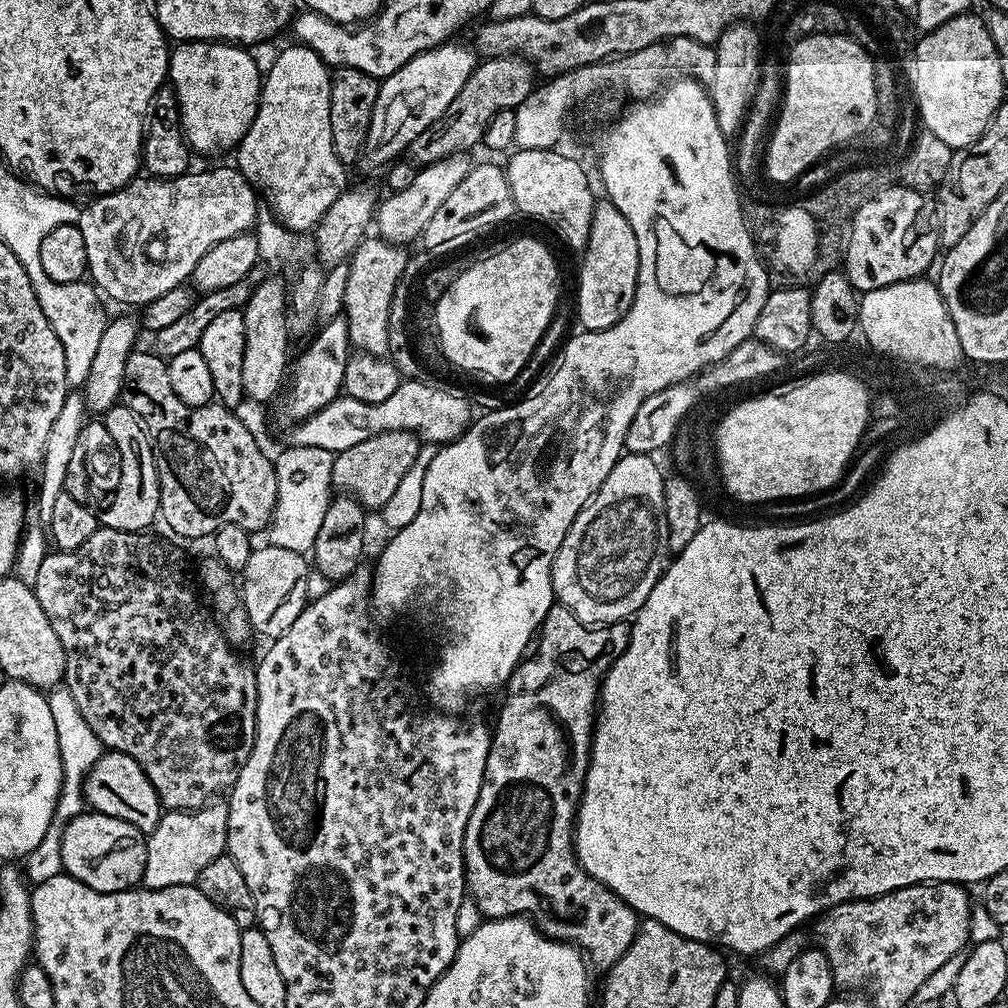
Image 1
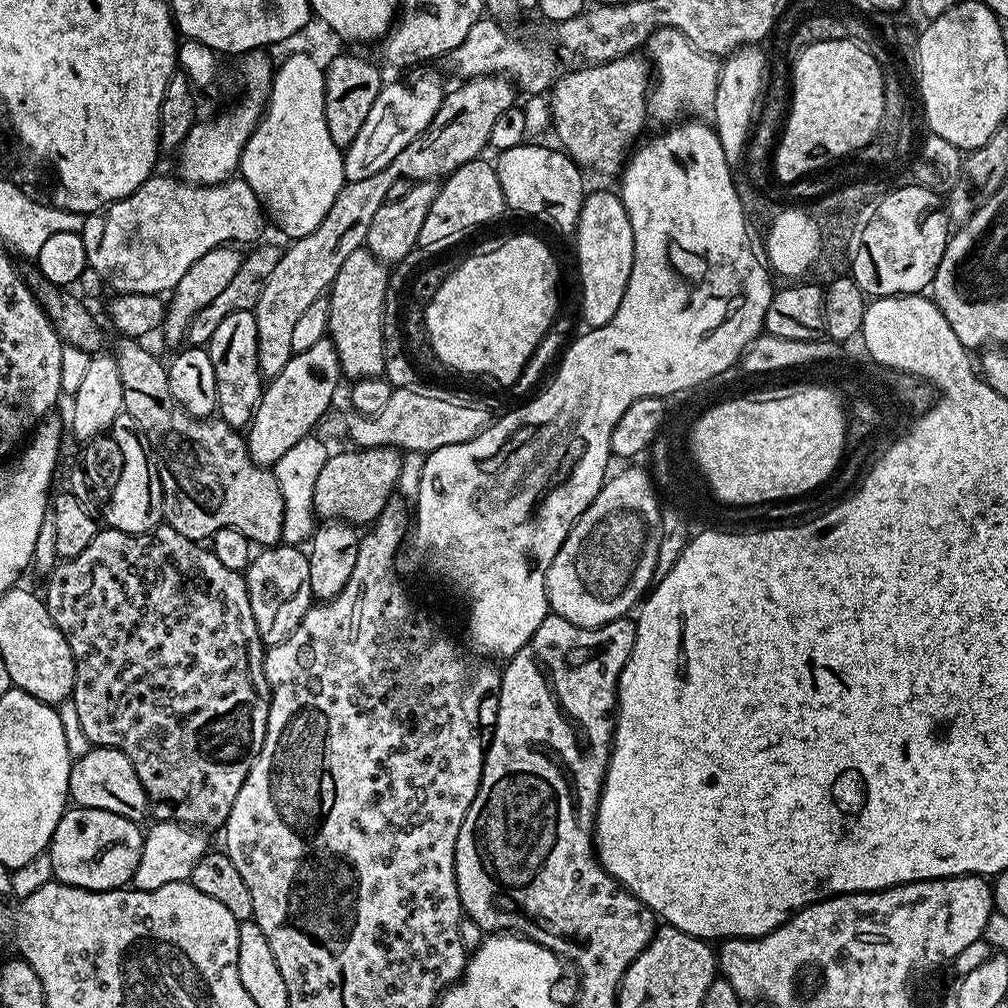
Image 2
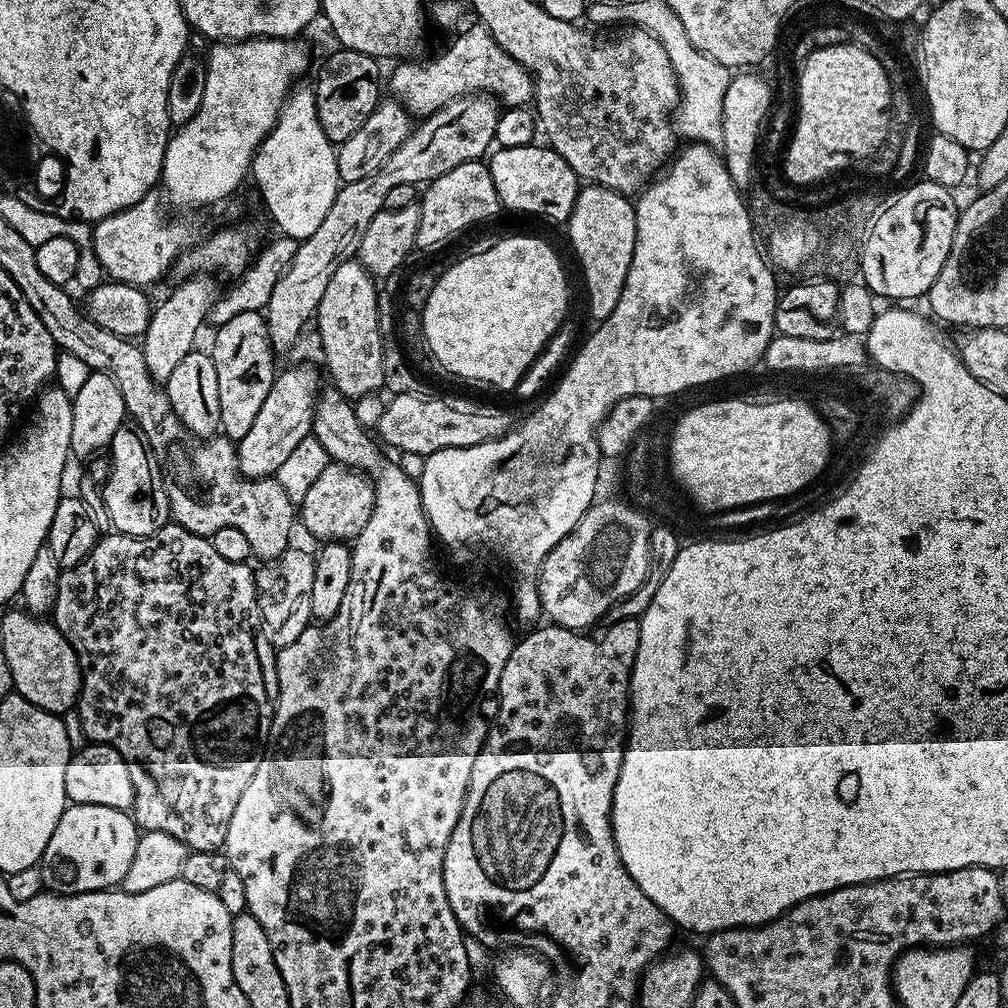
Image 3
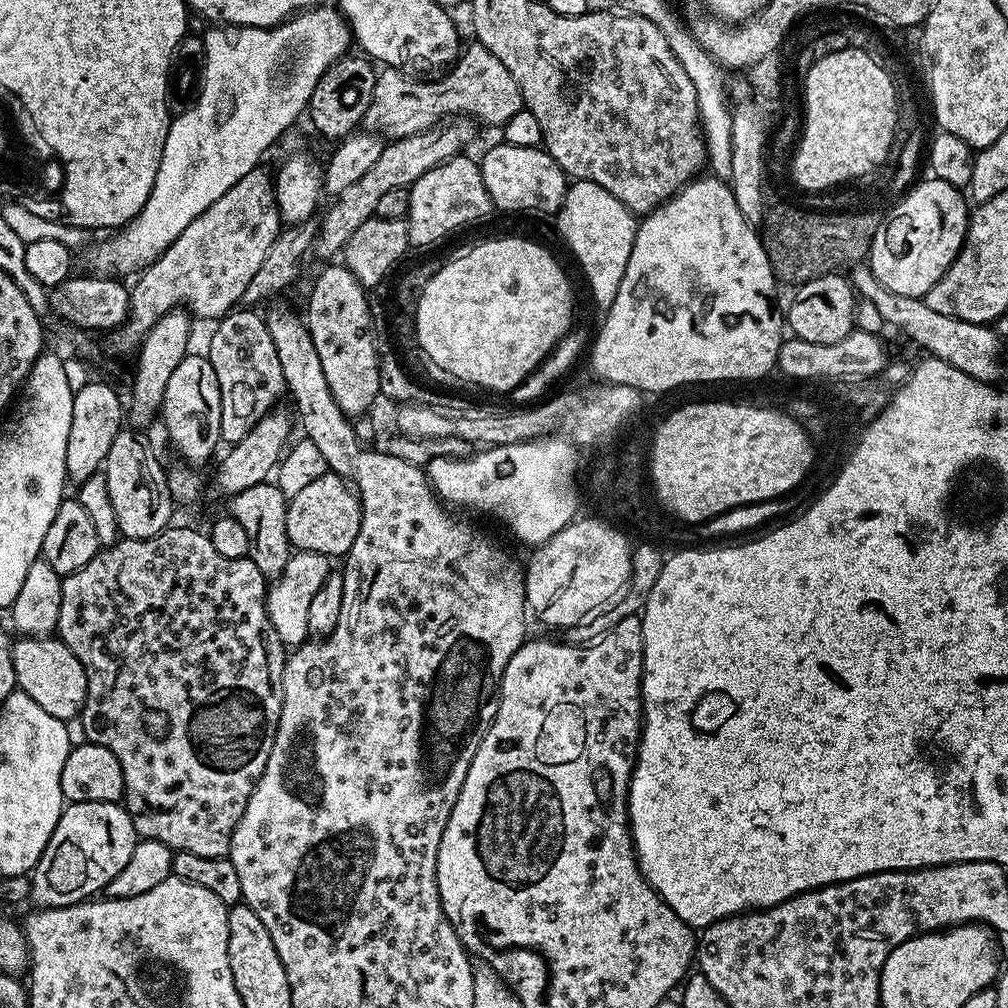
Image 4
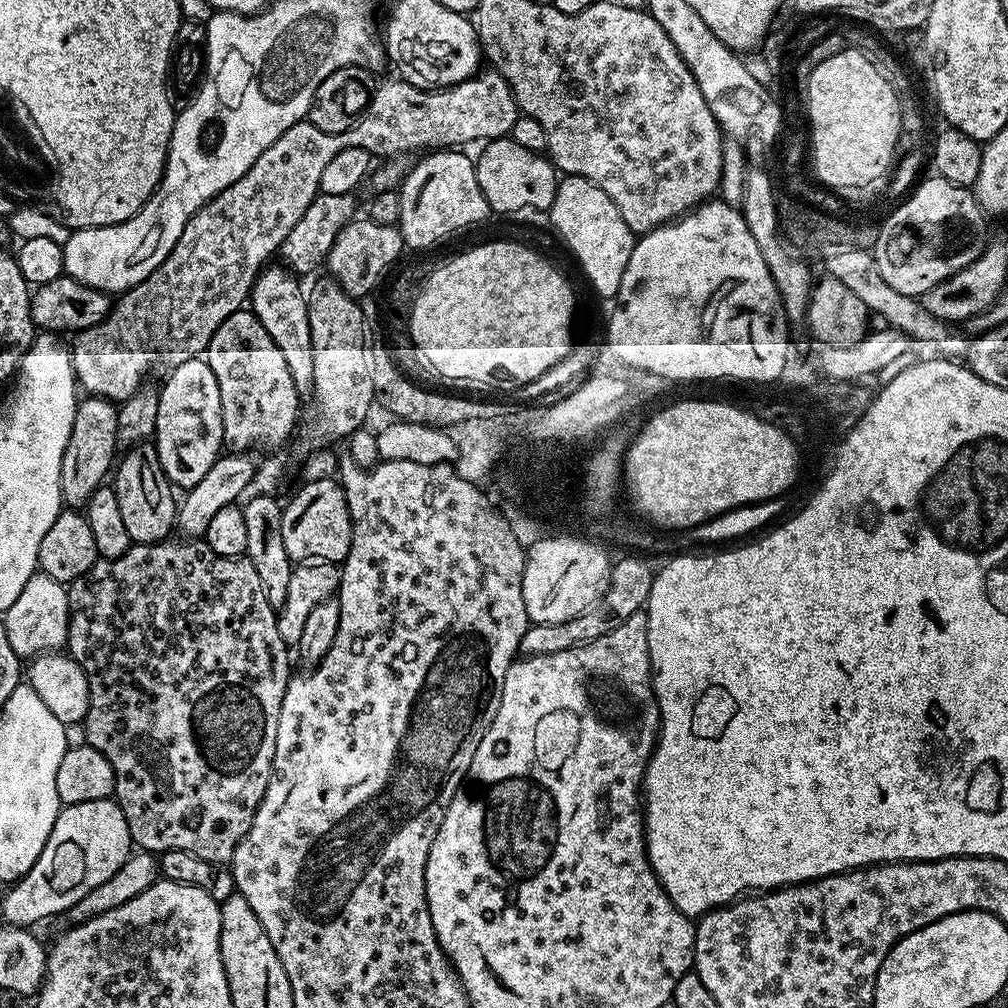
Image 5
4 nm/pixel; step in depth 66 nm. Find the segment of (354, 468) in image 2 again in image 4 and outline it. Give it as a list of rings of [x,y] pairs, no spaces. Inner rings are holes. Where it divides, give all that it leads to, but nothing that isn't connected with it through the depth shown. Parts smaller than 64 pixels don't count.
[[[325,471],[298,494],[290,497],[286,510],[286,534],[293,549],[317,552],[329,558],[347,557],[360,525],[360,497],[343,476]]]

